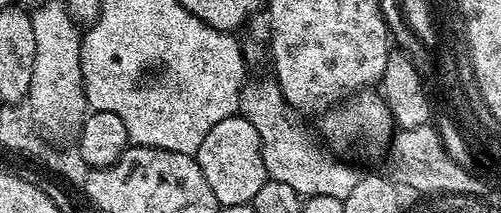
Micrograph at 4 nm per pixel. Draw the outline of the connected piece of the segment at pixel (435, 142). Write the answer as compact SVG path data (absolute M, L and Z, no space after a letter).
M425 124L395 133L390 147L395 181L399 185L406 184L420 190L422 194L465 195L477 191L480 186L478 178L450 158L445 150L443 135L440 136L434 127L435 125Z

